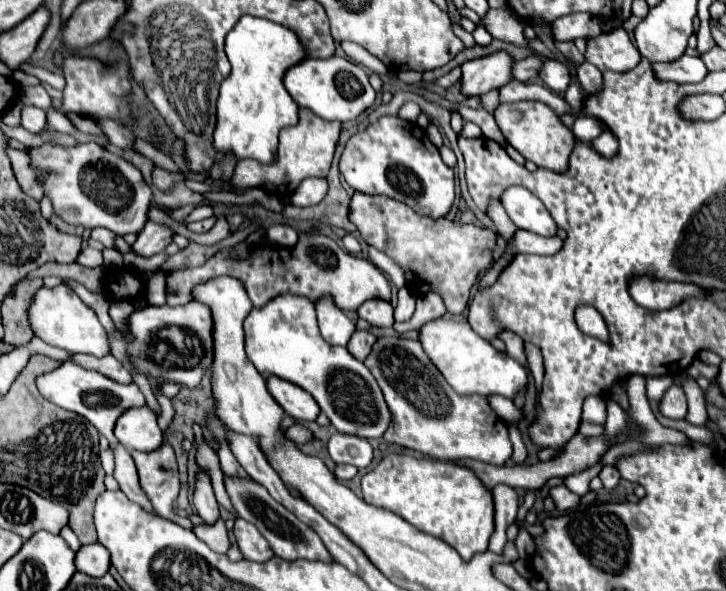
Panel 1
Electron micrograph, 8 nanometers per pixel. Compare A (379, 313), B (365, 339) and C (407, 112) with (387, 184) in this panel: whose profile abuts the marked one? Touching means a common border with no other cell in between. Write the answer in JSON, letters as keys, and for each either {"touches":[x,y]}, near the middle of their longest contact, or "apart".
{"A":"apart","B":"apart","C":{"touches":[403,119]}}

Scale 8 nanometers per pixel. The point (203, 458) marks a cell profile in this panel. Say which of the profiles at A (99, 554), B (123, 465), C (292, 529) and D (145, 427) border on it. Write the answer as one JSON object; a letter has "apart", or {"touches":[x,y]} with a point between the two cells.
{"A":"apart","B":"apart","C":{"touches":[229,497]},"D":"apart"}

